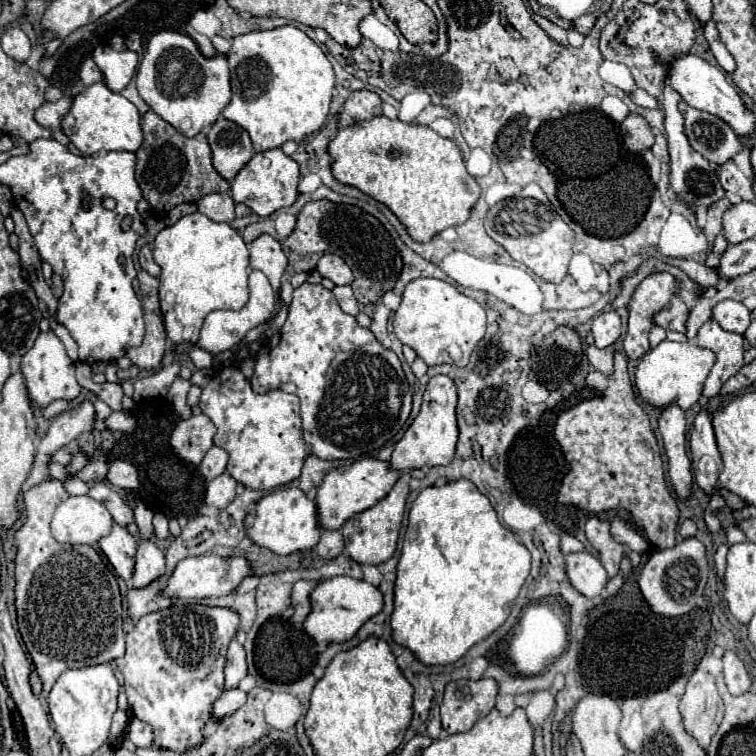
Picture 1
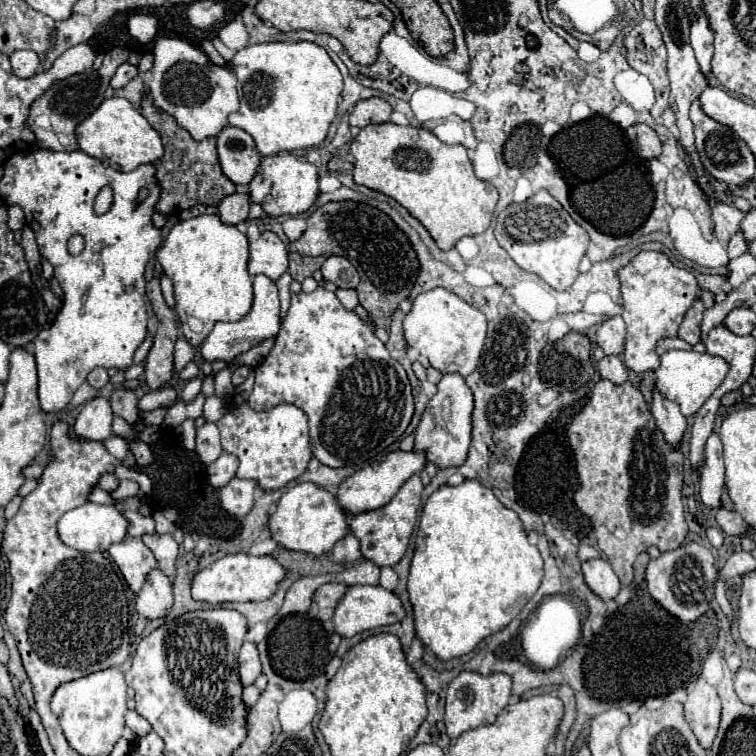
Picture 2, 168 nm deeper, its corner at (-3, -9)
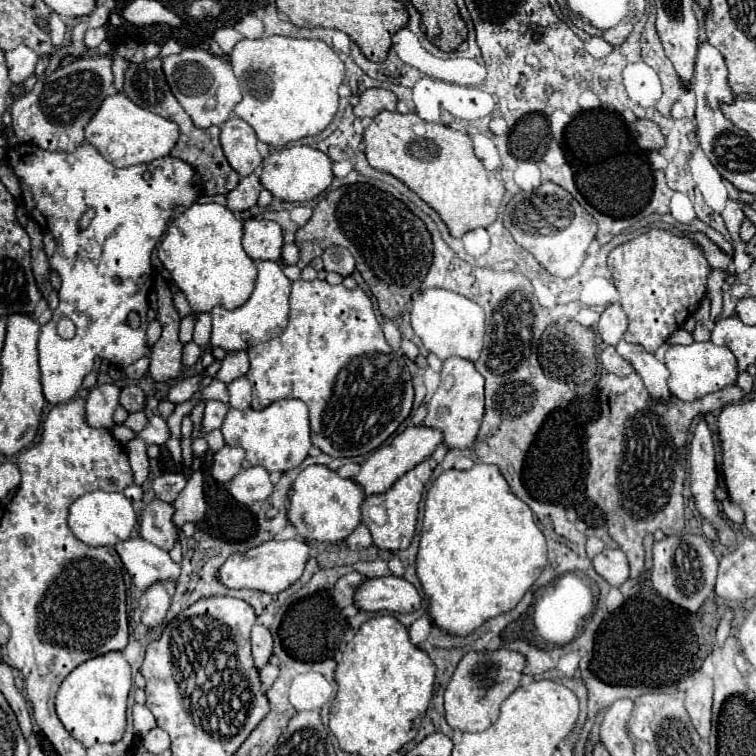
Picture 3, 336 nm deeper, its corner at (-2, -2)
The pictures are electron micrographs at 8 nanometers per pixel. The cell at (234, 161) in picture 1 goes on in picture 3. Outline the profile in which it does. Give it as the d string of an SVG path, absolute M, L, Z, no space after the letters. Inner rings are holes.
M230 115L230 119L222 123L220 143L228 163L236 173L240 173L240 177L252 175L254 169L262 163L262 155L256 149L258 137L254 129L236 115Z

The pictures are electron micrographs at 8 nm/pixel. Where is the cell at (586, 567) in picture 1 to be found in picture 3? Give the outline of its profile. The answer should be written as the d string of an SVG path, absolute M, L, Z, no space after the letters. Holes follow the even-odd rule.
M604 549L602 553L598 553L594 559L594 569L598 571L598 575L602 575L612 587L620 587L630 573L628 567L628 559L624 555L622 549Z

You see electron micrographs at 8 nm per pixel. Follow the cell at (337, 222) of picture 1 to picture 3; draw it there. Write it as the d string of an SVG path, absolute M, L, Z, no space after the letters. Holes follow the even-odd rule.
M368 183L330 191L316 205L312 219L296 231L296 241L300 243L298 263L310 263L314 257L320 257L324 247L346 247L354 255L356 267L376 297L382 315L388 319L400 317L408 309L412 293L418 291L432 265L432 235L424 221L406 203Z

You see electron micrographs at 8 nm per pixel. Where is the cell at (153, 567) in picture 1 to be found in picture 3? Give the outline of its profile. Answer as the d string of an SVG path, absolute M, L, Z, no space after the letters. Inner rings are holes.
M154 583L154 587L148 587L144 595L138 601L138 607L142 611L142 625L148 629L160 627L168 609L170 609L170 595L166 593L162 583Z

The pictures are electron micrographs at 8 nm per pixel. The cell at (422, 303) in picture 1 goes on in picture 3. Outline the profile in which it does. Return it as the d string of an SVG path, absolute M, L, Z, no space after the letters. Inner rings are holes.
M426 289L414 301L410 315L412 315L414 333L422 339L424 347L430 353L438 355L442 361L452 355L458 355L470 361L476 361L480 357L482 339L484 339L484 309L478 303L454 291Z

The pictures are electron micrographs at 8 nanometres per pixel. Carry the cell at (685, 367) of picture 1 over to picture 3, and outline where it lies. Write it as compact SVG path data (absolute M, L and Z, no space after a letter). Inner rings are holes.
M692 343L692 345L672 345L666 351L666 367L670 371L668 387L682 401L696 401L708 393L734 385L738 379L738 363L728 347L718 347L714 343Z

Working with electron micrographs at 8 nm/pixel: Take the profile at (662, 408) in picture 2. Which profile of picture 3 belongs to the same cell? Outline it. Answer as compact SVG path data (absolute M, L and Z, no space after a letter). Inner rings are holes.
M620 341L616 345L616 351L620 357L624 357L634 371L642 377L646 389L650 391L650 395L654 395L656 399L670 399L670 391L666 385L668 379L668 369L664 363L660 363L652 353L648 353L642 345L638 343L628 343L628 341Z

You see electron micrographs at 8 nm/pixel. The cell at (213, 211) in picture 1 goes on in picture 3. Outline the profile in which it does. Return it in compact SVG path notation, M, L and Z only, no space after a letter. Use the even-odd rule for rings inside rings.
M258 175L242 177L238 187L228 193L228 209L230 211L246 211L246 209L254 207L260 191L262 191L262 183L260 183Z

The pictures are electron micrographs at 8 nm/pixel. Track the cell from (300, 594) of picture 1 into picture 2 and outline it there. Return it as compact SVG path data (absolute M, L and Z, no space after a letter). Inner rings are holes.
M323 584L313 594L313 604L317 604L317 620L327 622L331 620L331 614L339 602L339 598L345 594L347 586L343 584Z

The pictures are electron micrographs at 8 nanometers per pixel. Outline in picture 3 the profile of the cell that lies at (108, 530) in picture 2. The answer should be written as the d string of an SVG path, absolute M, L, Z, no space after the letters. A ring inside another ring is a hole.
M92 491L86 493L82 497L78 497L72 507L70 507L70 515L68 515L68 525L72 529L72 533L86 545L90 547L114 547L118 541L124 541L130 537L130 533L134 531L138 523L138 517L134 513L132 501L126 499L122 493L118 491Z

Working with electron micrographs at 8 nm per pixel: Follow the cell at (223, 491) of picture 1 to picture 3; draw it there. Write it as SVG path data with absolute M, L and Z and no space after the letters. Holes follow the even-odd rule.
M264 467L242 469L230 481L232 497L246 507L252 507L260 501L266 501L272 495L272 491L274 491L274 483L270 481L270 473Z

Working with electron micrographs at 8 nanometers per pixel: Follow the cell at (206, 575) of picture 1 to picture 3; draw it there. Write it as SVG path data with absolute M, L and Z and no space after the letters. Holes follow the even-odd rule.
M304 539L286 541L266 541L256 549L246 553L234 553L222 565L218 577L230 589L256 589L264 593L280 593L298 581L304 573L306 561L310 557L310 545Z

